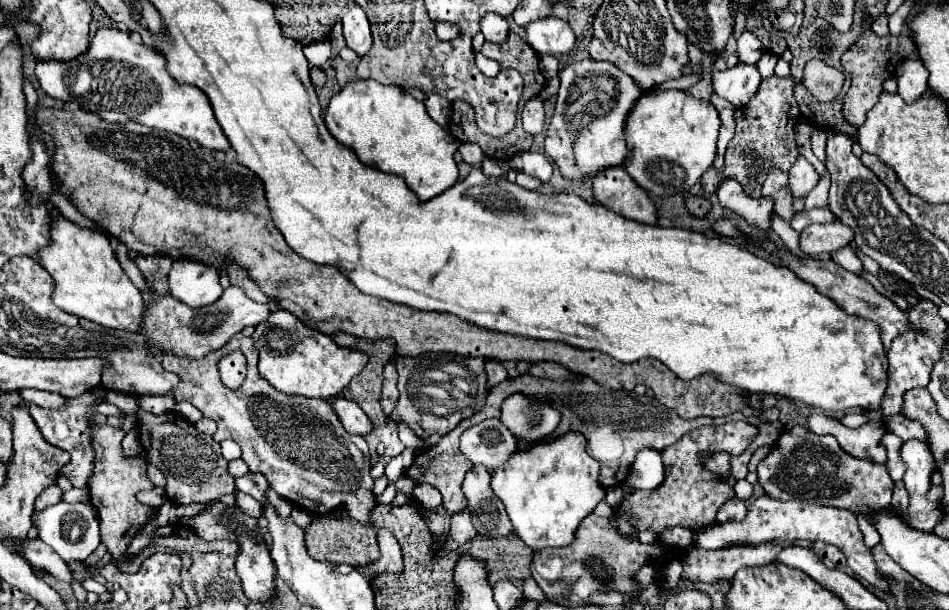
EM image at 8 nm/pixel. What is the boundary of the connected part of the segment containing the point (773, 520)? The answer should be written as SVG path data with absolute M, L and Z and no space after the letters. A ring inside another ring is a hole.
M763 493L761 497L753 499L747 517L743 521L727 521L727 523L711 523L707 529L699 529L695 533L695 541L703 549L723 549L731 545L757 545L763 541L783 541L783 543L795 543L795 541L823 541L831 543L843 553L847 553L847 563L859 575L861 579L869 581L873 587L877 587L883 593L889 593L889 585L885 577L879 573L877 563L869 551L869 547L863 543L863 533L857 525L857 515L849 509L835 509L835 507L821 507L821 505L807 505L803 501L777 501Z

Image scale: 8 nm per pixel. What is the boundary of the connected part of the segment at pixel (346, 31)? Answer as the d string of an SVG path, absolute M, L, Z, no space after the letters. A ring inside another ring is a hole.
M353 5L345 15L343 15L343 35L347 41L347 47L353 49L357 55L365 55L371 49L371 27L369 21L359 9L359 5Z

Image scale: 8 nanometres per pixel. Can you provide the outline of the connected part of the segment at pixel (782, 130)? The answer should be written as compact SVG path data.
M791 77L765 79L759 85L755 97L747 105L735 111L735 123L737 123L735 137L729 141L723 169L709 167L701 177L701 189L705 195L717 193L723 179L737 179L743 191L749 197L757 199L761 197L761 185L769 171L779 169L787 173L791 169L791 165L799 157L799 149L795 145L795 135L793 135L793 127L799 121L799 107L793 97L793 85L795 81Z

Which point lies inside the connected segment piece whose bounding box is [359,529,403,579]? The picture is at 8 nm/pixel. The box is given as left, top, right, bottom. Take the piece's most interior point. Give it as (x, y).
(391, 559)

